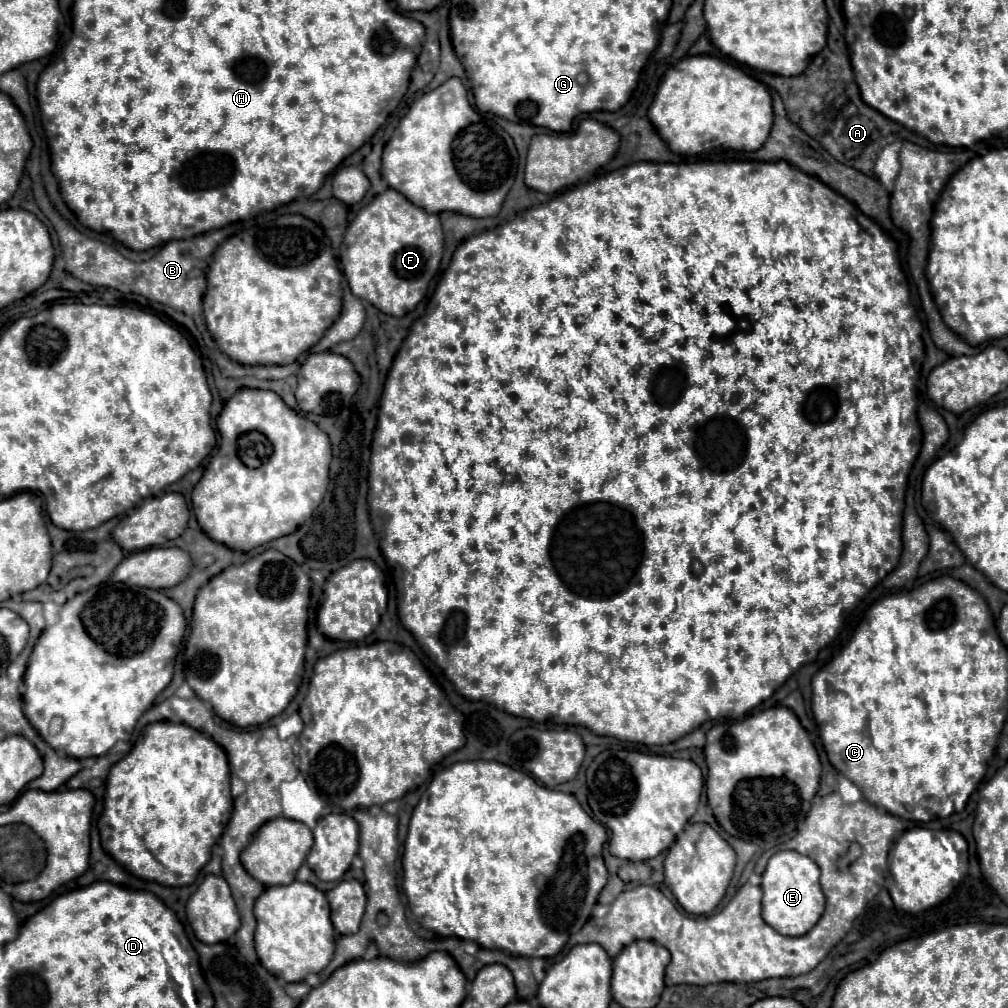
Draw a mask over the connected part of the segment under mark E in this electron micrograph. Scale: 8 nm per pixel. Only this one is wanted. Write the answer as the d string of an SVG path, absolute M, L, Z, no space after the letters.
M794 850L776 852L762 874L762 918L778 934L802 936L806 934L824 912L824 894L820 890L820 868L814 860Z

